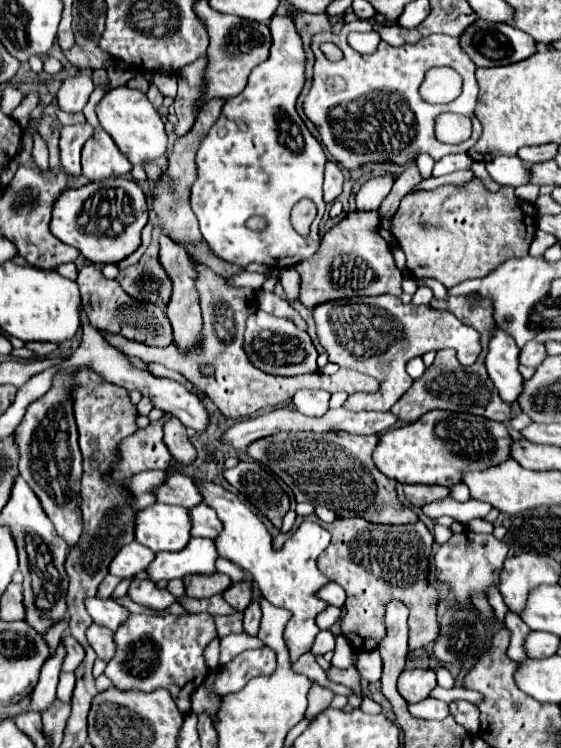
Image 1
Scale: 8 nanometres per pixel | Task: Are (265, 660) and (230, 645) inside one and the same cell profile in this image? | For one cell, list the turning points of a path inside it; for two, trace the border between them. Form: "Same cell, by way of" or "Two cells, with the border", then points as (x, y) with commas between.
Two cells, with the border (220, 665), (227, 664), (227, 662), (233, 660), (235, 656), (238, 656), (245, 650), (255, 650), (255, 648), (261, 648), (261, 646), (265, 645)

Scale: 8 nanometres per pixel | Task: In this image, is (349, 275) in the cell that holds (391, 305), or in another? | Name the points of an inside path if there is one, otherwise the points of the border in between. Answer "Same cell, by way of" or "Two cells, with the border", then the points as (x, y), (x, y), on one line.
Two cells, with the border (312, 311), (317, 306), (325, 304), (325, 302), (335, 301), (341, 298), (353, 299), (356, 297), (380, 296), (383, 294), (399, 297)

